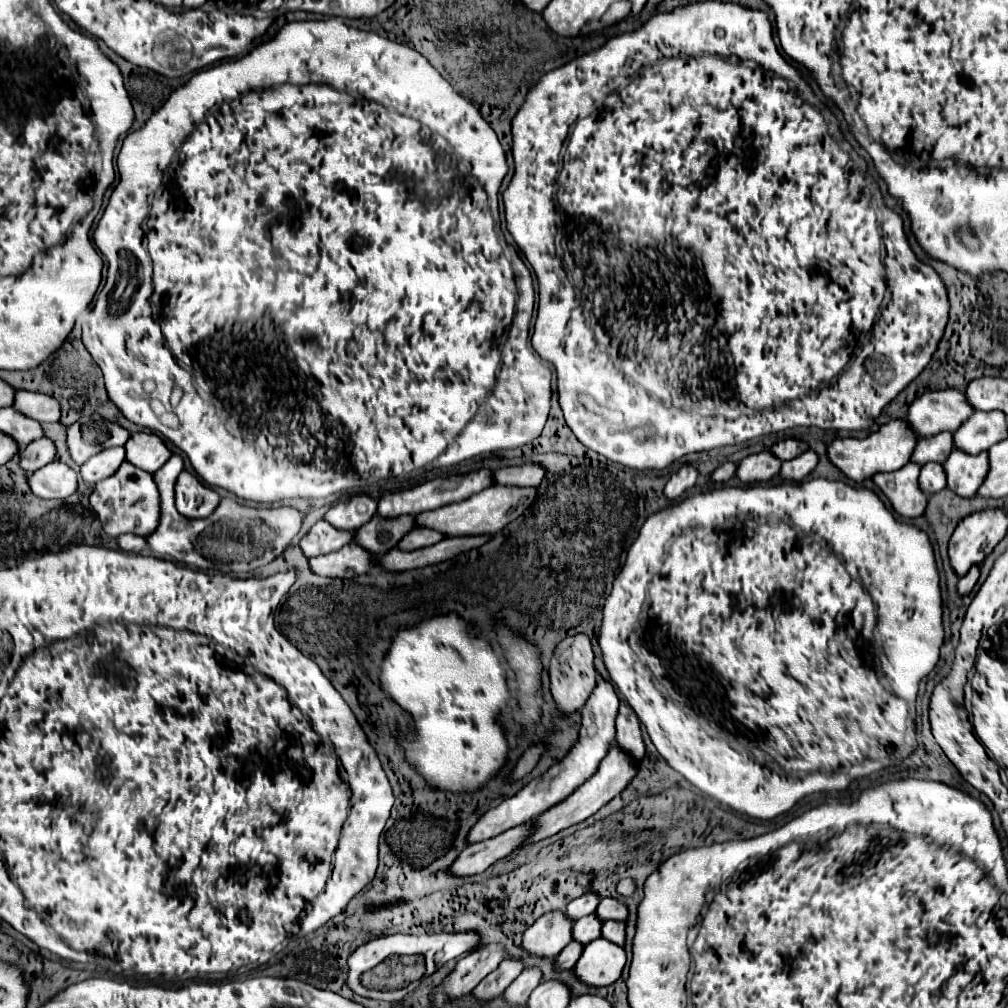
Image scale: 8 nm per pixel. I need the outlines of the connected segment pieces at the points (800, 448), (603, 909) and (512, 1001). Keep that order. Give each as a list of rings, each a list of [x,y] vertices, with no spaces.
[[[793,438],[781,440],[781,442],[777,442],[777,444],[771,448],[773,456],[777,456],[781,462],[793,460],[795,456],[803,454],[805,450],[807,450],[807,444],[805,444],[805,442],[799,442],[799,440],[793,440]]]
[[[603,898],[601,904],[595,910],[595,916],[601,916],[601,922],[605,920],[625,920],[627,918],[627,906],[615,898]]]
[[[537,968],[525,970],[511,982],[511,986],[501,996],[507,1002],[507,1006],[525,1006],[529,994],[533,992],[533,988],[539,986],[539,982],[541,982],[541,974]]]

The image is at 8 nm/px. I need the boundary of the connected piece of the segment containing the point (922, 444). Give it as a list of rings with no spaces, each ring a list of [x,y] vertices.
[[[941,432],[937,436],[929,436],[925,440],[917,440],[917,446],[911,454],[911,462],[923,466],[927,462],[943,462],[953,450],[953,436],[949,432]]]

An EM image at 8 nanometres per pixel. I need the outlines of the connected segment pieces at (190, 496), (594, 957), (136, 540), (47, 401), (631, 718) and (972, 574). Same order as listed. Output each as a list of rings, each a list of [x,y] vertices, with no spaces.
[[[181,472],[175,484],[175,506],[187,518],[205,518],[219,504],[217,492],[203,486],[193,474]]]
[[[597,938],[585,946],[585,952],[581,952],[581,960],[577,960],[573,972],[585,986],[603,988],[611,986],[621,976],[625,962],[627,956],[621,946]]]
[[[123,534],[117,538],[117,546],[123,552],[141,552],[145,550],[145,538],[143,536],[135,536],[135,534]]]
[[[27,390],[15,392],[13,406],[23,416],[29,416],[31,420],[37,420],[41,424],[43,422],[59,422],[59,416],[61,416],[59,402],[51,396],[37,394],[37,392],[27,392]]]
[[[621,700],[619,716],[617,716],[617,744],[635,760],[639,762],[645,754],[645,742],[641,734],[641,722],[637,714],[629,708],[625,700]]]
[[[973,566],[973,568],[969,570],[969,574],[965,574],[965,576],[959,580],[959,584],[957,584],[957,594],[959,594],[959,596],[967,596],[967,594],[973,590],[977,578],[979,578],[979,566]]]

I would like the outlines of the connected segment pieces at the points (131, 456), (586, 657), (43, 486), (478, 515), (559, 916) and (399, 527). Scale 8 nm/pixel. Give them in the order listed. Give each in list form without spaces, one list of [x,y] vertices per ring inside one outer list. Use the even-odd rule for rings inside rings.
[[[137,432],[125,444],[125,460],[149,474],[155,474],[169,458],[171,452],[157,434]]]
[[[585,634],[565,638],[563,642],[557,644],[553,660],[549,664],[549,678],[551,694],[563,712],[575,712],[585,704],[585,700],[593,692],[593,686],[597,684],[597,672],[593,668],[593,648],[591,640]]]
[[[49,462],[45,468],[39,468],[27,474],[29,488],[39,498],[57,498],[63,500],[77,490],[77,474],[63,462]]]
[[[489,486],[479,494],[473,494],[471,498],[449,504],[445,508],[437,508],[433,512],[423,512],[415,516],[417,528],[429,528],[435,532],[441,532],[445,538],[453,536],[485,536],[495,534],[501,528],[505,528],[509,522],[519,518],[535,500],[537,490],[535,488],[515,488],[515,486]]]
[[[547,912],[523,934],[523,950],[529,956],[553,958],[571,942],[573,922],[565,920],[565,912]]]
[[[375,516],[369,520],[369,524],[363,524],[355,530],[353,542],[361,548],[367,548],[371,554],[381,554],[397,546],[397,542],[413,530],[413,516],[401,516],[401,518],[379,518]]]

